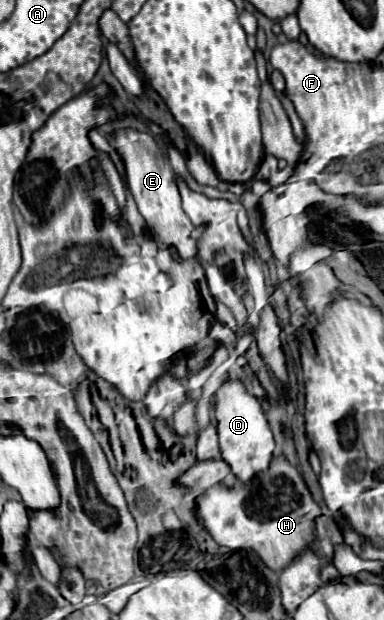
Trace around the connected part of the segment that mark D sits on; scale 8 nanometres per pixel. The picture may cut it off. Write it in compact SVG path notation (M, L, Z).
M226 379L218 387L218 391L214 393L214 419L218 429L220 455L242 483L250 483L256 477L256 473L268 469L275 448L273 433L268 427L258 397L246 391L242 379Z

